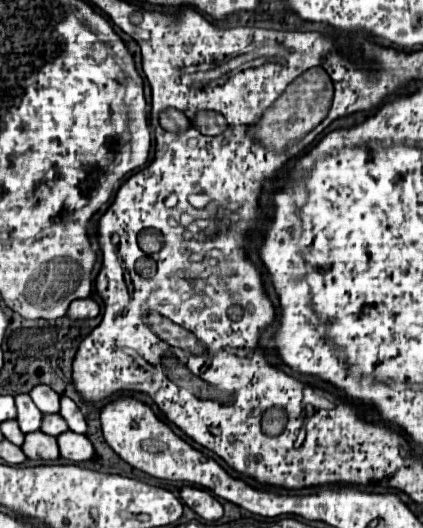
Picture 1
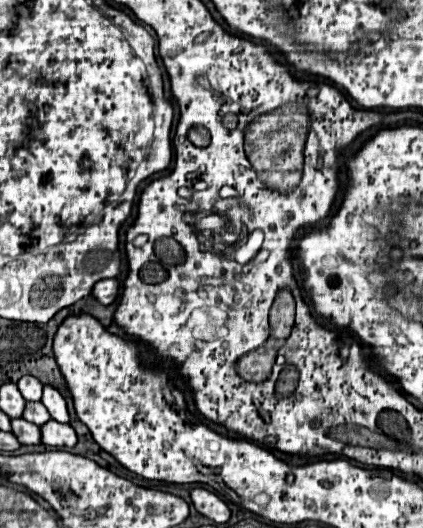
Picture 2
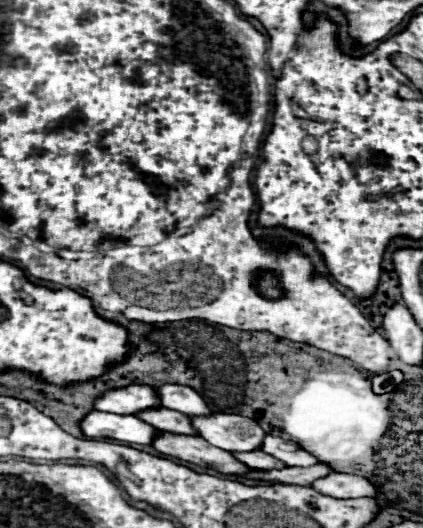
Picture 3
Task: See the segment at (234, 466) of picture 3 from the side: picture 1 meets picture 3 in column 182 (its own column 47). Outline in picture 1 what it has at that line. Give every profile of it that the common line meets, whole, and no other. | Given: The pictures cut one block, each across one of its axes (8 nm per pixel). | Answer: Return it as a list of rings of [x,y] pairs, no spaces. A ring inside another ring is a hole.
[[[34,432],[26,436],[22,450],[30,460],[58,460],[60,458],[56,438],[44,432]]]

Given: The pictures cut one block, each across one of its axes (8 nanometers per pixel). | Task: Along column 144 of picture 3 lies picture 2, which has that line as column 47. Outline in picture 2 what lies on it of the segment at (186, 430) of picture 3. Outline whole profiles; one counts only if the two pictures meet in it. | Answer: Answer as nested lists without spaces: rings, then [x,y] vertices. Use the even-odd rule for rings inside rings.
[[[26,404],[26,412],[22,418],[36,424],[36,426],[42,426],[50,420],[50,414],[46,412],[46,408],[42,404]]]

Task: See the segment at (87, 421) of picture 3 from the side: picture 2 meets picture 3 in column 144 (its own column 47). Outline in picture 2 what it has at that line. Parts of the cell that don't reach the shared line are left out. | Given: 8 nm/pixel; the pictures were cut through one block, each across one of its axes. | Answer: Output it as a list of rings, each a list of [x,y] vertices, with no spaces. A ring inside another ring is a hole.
[[[50,420],[42,426],[42,444],[46,446],[76,446],[78,438],[70,424],[58,424],[56,420]]]

